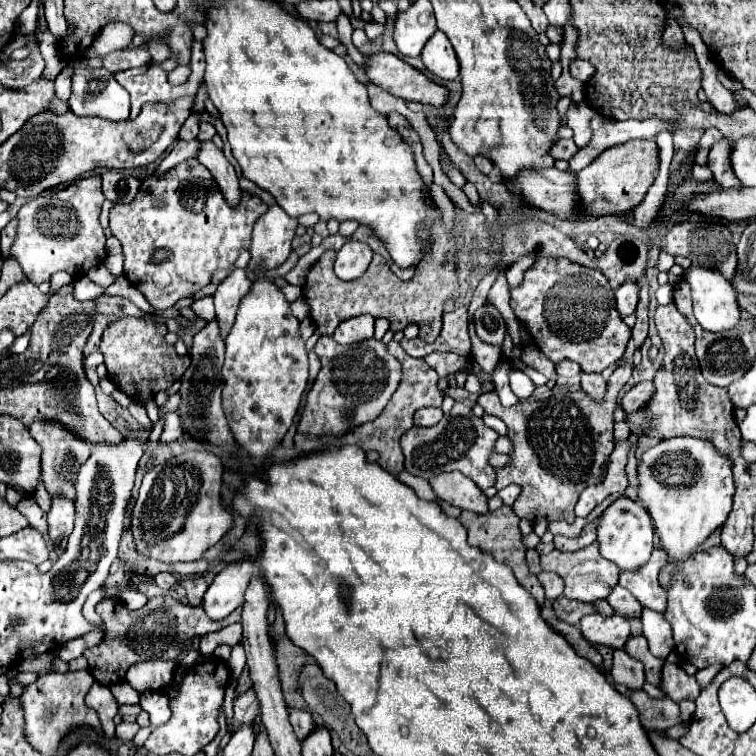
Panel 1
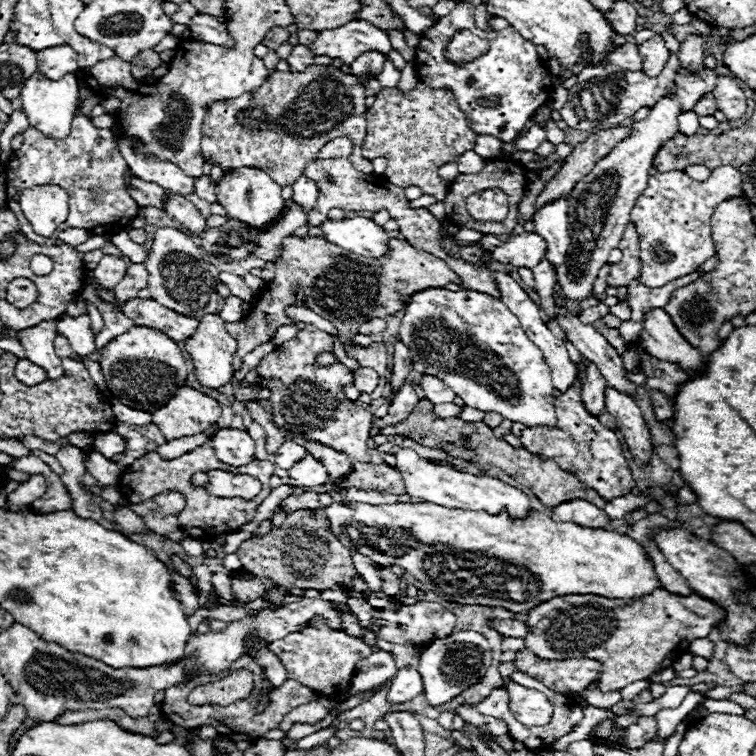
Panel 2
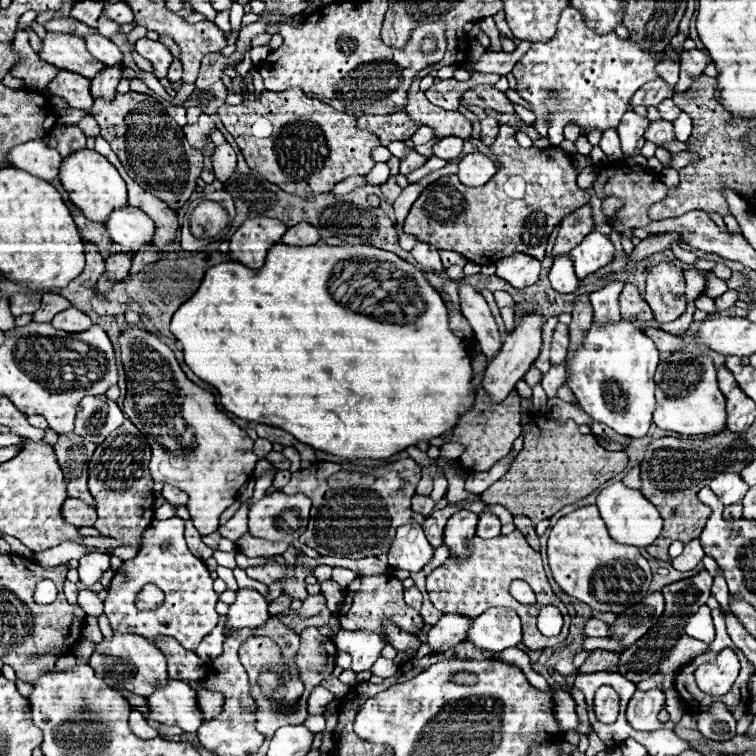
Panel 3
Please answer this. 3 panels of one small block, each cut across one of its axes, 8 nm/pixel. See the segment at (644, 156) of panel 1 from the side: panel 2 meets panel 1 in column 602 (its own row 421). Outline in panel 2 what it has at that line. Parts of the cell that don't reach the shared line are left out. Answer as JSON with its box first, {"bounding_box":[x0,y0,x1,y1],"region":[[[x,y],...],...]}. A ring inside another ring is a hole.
{"bounding_box":[152,386,220,440],"region":[[[182,386],[162,410],[152,414],[152,424],[160,428],[166,440],[176,440],[208,430],[216,424],[220,412],[220,404],[214,398],[190,386]]]}

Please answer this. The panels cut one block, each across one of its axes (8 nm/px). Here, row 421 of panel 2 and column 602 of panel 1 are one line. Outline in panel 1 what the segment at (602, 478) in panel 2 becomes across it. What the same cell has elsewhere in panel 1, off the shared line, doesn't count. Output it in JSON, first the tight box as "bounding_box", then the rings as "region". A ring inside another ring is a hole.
{"bounding_box":[540,542,620,604],"region":[[[596,542],[582,548],[582,550],[578,550],[578,552],[552,550],[550,554],[544,554],[540,558],[540,562],[542,562],[542,570],[552,570],[564,580],[564,596],[572,598],[572,600],[592,604],[598,598],[606,598],[606,594],[610,594],[612,586],[618,584],[620,568],[614,566],[614,562],[608,562],[606,558],[600,556]]]}

